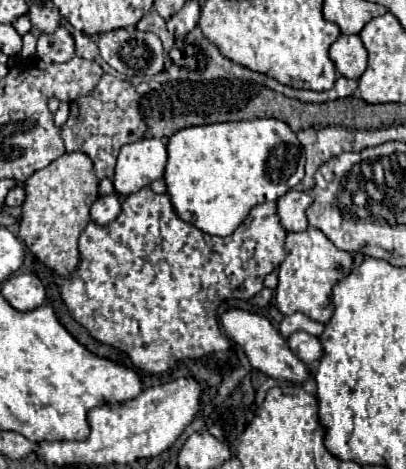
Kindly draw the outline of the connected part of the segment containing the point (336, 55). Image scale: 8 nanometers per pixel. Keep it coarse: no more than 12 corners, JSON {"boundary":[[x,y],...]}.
{"boundary":[[340,35],[330,59],[340,75],[360,79],[368,53],[358,35]]}

